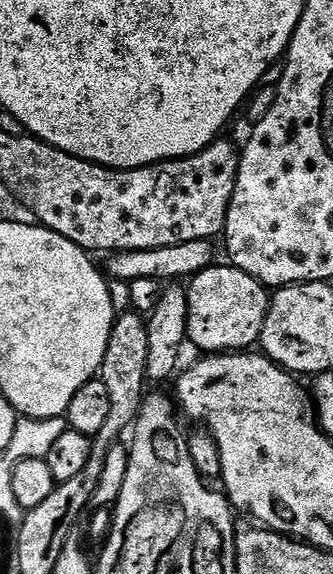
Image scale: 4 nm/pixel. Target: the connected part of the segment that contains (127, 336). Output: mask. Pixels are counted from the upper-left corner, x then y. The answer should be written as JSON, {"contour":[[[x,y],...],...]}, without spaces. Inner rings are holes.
{"contour":[[[130,313],[131,315],[120,314],[115,320],[115,327],[111,330],[109,337],[109,345],[107,352],[103,358],[103,366],[101,368],[101,378],[105,389],[109,389],[109,405],[111,412],[109,413],[109,421],[107,427],[113,429],[117,426],[121,417],[129,417],[128,420],[135,420],[139,416],[139,409],[143,406],[145,398],[145,390],[143,386],[148,386],[149,380],[147,375],[147,362],[149,361],[149,333],[147,332],[148,320],[142,314]]]}

